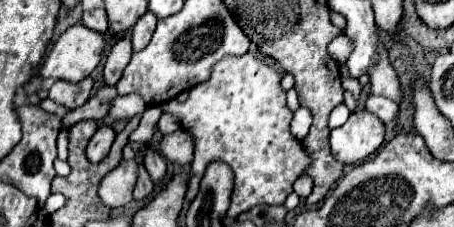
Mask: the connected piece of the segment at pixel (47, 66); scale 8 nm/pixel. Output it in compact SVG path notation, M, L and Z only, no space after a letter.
M82 24L70 26L46 56L40 76L54 80L80 82L92 74L100 64L106 40L104 34L90 30Z

